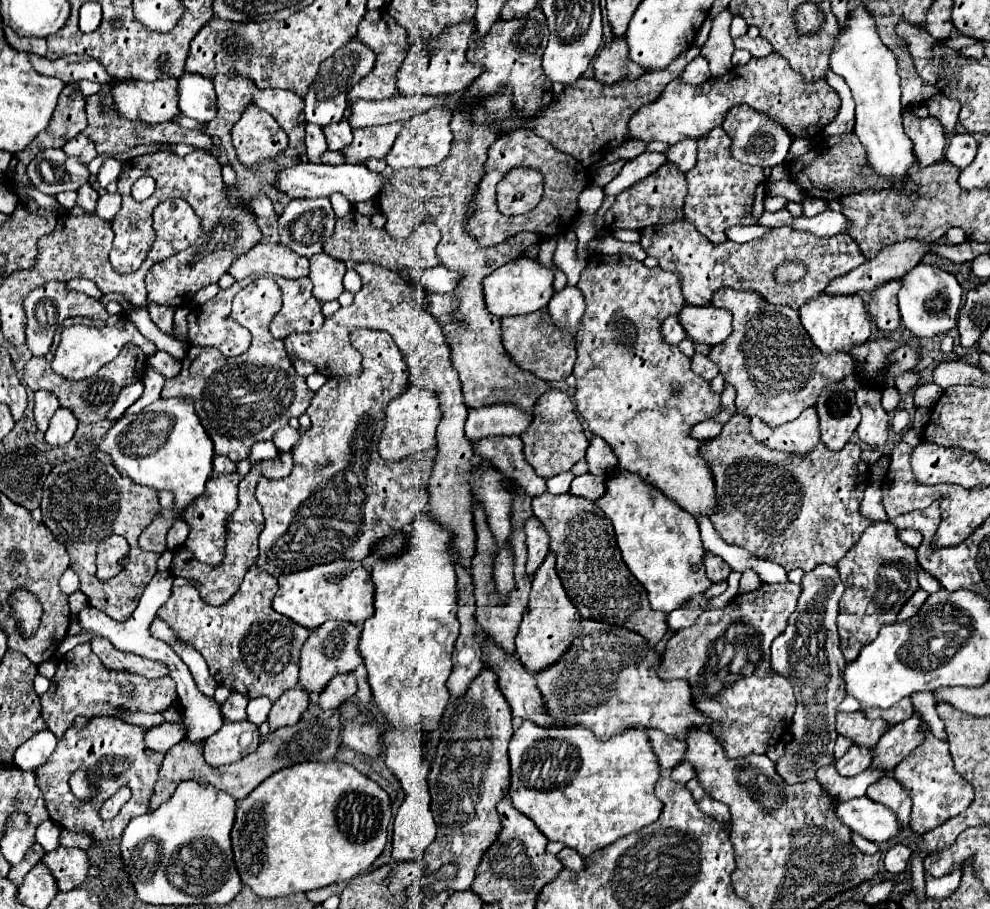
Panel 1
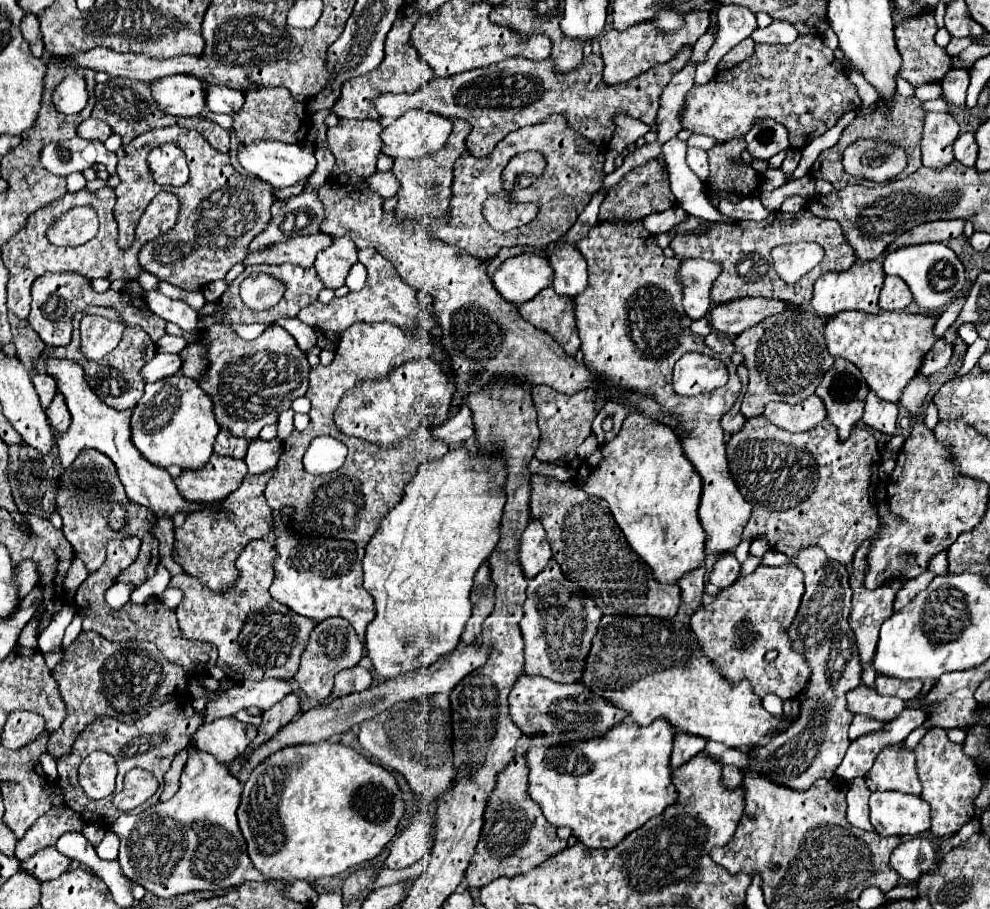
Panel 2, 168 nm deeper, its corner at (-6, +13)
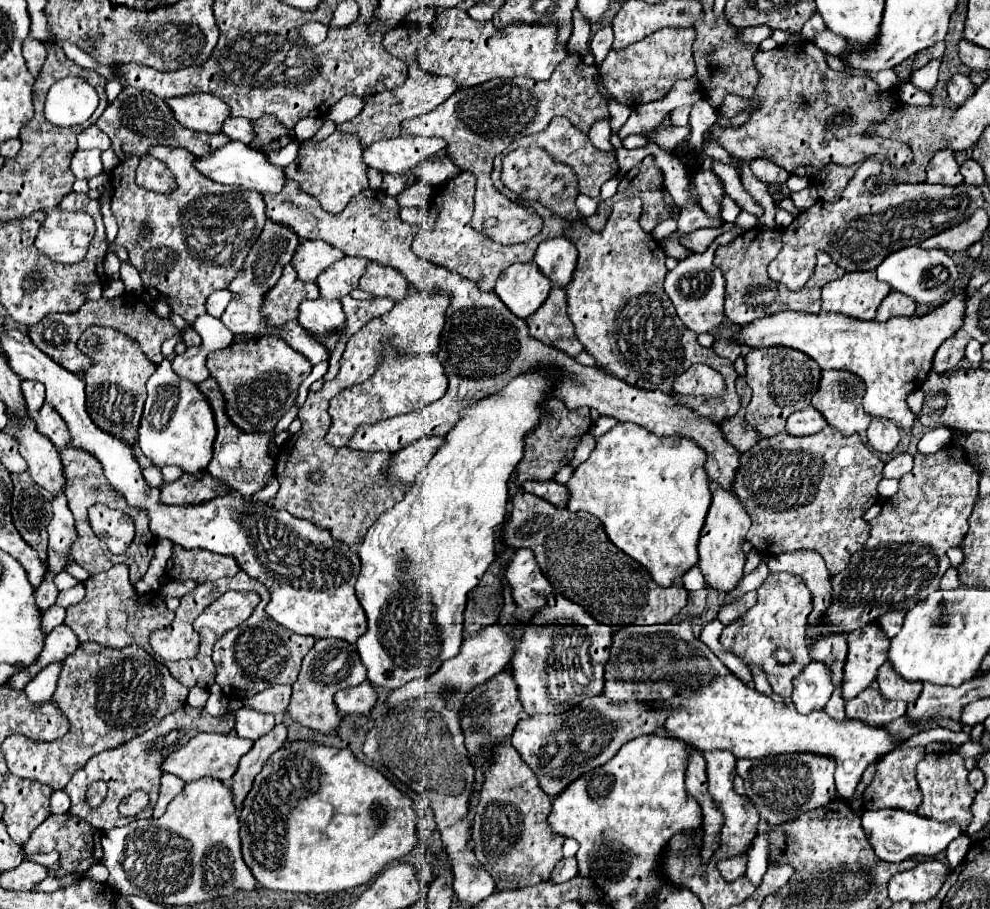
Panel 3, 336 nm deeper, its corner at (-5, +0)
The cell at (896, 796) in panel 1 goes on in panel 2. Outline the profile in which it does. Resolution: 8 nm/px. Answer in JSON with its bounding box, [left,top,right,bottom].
[864,744,922,796]

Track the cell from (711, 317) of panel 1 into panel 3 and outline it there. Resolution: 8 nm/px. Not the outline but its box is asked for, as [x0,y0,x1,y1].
[735,287,967,423]

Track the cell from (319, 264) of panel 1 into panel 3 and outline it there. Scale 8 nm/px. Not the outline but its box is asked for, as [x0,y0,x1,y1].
[317,257,367,299]

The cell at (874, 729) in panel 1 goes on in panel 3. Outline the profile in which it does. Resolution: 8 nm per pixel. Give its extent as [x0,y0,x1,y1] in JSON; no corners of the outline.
[847,689,907,727]

